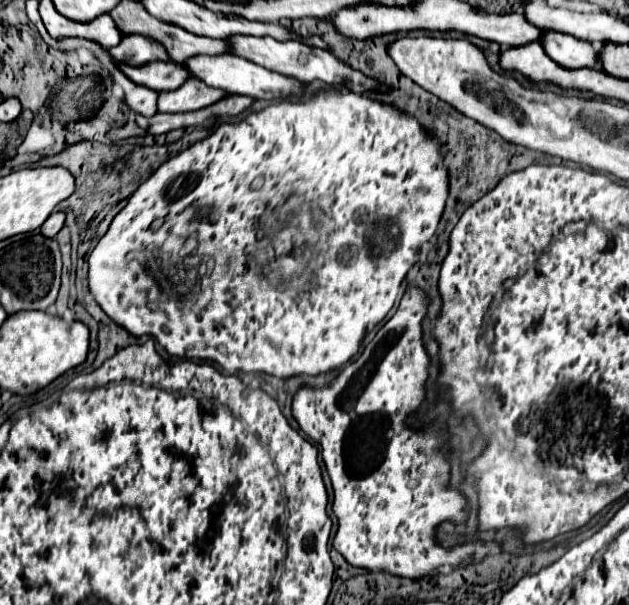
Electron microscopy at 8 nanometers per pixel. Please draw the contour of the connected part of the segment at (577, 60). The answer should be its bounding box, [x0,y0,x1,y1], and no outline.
[542,30,602,70]

